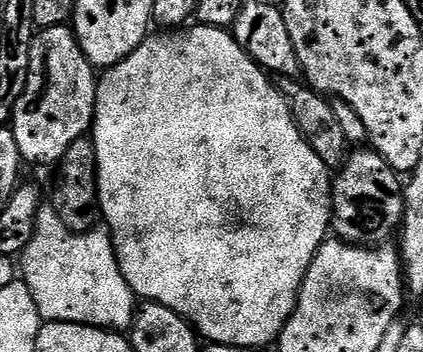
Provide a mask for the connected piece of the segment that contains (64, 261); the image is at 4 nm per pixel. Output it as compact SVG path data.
M51 205L39 208L35 232L21 256L21 279L29 293L33 293L39 304L39 314L48 323L84 323L90 327L106 327L125 331L134 323L137 299L130 280L121 273L115 251L115 240L110 230L71 230Z

